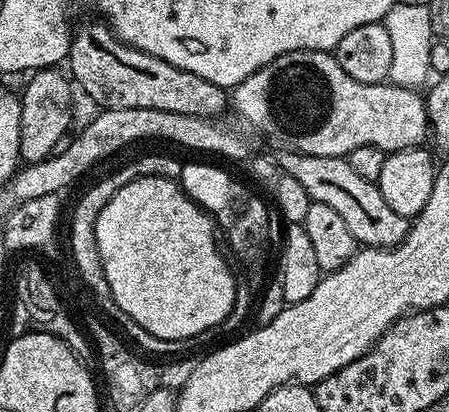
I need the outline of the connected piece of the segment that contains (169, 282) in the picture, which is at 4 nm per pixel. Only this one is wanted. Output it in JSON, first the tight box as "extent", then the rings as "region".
{"extent":[95,175,237,341],"region":[[[140,175],[138,179],[133,179],[127,185],[123,185],[119,189],[119,193],[115,193],[115,197],[111,197],[111,201],[107,201],[107,205],[103,205],[103,213],[99,213],[99,217],[95,221],[95,241],[99,245],[99,257],[103,261],[103,273],[107,277],[110,296],[117,302],[119,309],[123,309],[123,313],[127,313],[127,317],[131,317],[139,325],[143,325],[143,329],[147,329],[147,333],[155,333],[155,337],[163,337],[166,340],[188,341],[188,339],[195,338],[196,335],[203,334],[204,331],[211,330],[212,327],[219,326],[232,313],[233,302],[237,299],[237,283],[233,280],[233,275],[229,272],[229,267],[225,264],[220,249],[217,248],[218,236],[215,234],[214,220],[210,216],[208,219],[193,202],[194,200],[186,195],[174,180],[165,179],[161,175]]]}

